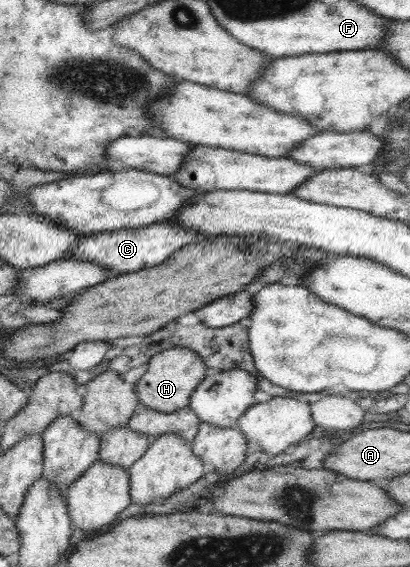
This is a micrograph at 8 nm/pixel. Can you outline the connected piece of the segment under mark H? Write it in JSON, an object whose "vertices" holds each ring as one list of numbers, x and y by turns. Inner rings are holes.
{"vertices":[[171,347,153,354,146,364,146,373,136,382,134,389,141,405,162,413,178,411,190,403,190,398,204,379,206,364,191,349]]}

